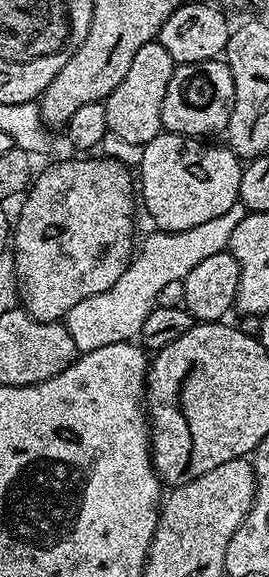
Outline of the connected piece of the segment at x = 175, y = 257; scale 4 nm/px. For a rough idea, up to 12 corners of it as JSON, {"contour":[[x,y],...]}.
{"contour":[[238,202],[150,231],[119,282],[67,310],[78,353],[136,341],[159,290],[226,251]]}

